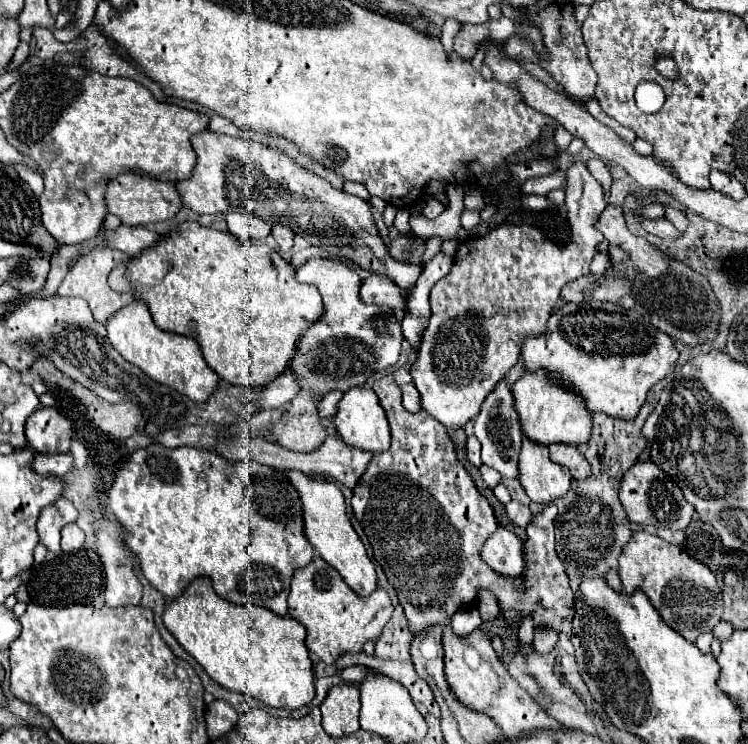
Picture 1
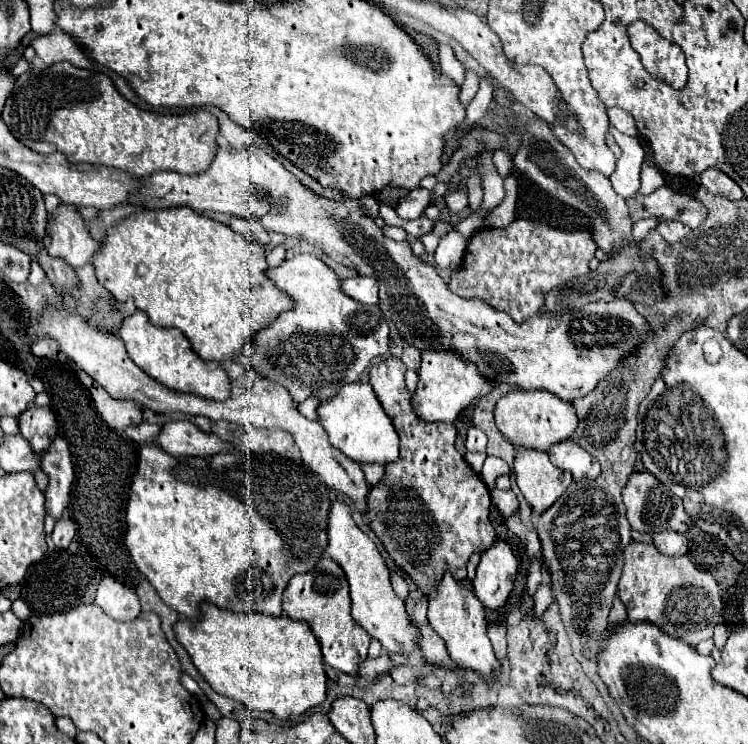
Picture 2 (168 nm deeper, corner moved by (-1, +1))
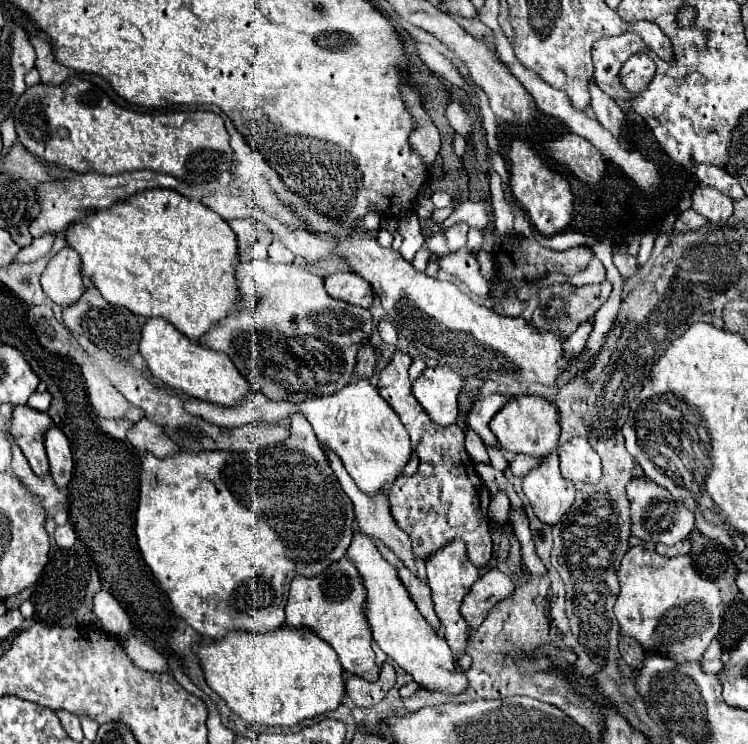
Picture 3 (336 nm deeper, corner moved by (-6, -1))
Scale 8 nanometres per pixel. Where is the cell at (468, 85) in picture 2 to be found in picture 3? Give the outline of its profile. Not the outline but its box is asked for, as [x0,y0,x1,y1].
[446,100,472,138]

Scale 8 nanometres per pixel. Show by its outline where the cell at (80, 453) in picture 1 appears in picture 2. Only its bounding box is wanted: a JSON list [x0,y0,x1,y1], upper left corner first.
[41,436,75,520]

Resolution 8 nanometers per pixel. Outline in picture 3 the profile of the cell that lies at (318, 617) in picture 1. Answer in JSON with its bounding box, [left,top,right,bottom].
[286,556,378,682]

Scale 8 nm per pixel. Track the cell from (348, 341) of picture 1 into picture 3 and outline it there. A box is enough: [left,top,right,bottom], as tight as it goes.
[200,260,376,404]

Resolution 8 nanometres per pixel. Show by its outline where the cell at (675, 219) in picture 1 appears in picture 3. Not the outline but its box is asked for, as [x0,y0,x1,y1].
[692,186,732,222]

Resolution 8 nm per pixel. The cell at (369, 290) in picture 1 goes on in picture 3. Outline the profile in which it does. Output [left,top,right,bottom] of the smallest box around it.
[326,272,374,308]

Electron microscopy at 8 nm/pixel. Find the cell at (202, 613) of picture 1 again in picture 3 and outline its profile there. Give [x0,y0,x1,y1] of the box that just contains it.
[192,626,344,726]

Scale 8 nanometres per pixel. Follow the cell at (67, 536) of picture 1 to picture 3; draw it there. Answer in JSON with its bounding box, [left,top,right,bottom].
[54,524,76,548]

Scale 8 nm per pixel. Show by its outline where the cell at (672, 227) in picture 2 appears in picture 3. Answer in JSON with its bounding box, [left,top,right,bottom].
[674,210,706,234]

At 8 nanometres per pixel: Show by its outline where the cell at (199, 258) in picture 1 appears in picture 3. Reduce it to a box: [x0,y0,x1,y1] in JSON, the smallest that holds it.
[66,190,246,342]

